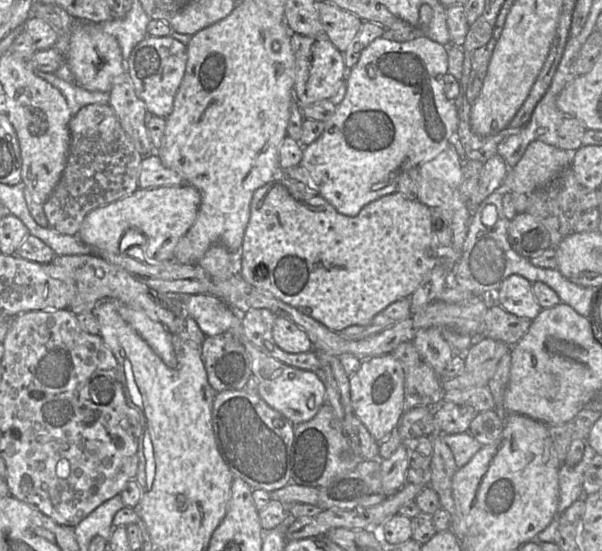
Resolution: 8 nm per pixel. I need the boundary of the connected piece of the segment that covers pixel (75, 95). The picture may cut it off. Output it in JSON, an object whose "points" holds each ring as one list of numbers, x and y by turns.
{"points":[[35,71,35,73,61,92,72,115,75,115,82,107,89,104,109,105,110,96,108,92,86,90,79,84,69,83,59,78,54,73,41,71]]}

